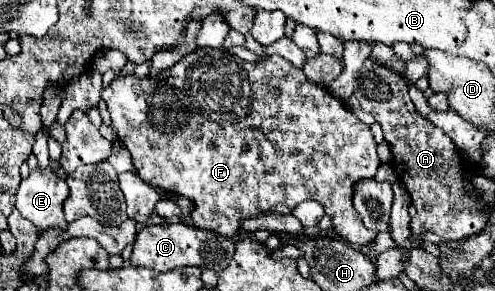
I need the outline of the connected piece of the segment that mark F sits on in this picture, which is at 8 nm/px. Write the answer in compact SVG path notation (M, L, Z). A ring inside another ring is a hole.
M196 48L194 52L190 52L186 58L182 58L180 62L176 62L170 70L162 72L160 76L156 78L150 78L150 76L142 76L142 78L136 78L132 74L128 76L116 76L112 80L110 86L106 86L102 90L102 100L106 102L108 106L108 112L112 116L112 128L114 132L118 134L120 142L128 148L128 152L132 154L132 164L134 164L134 172L148 184L152 186L158 186L162 190L168 190L168 192L174 192L174 194L180 194L180 196L186 196L190 198L196 208L194 212L190 214L192 218L192 224L196 228L202 228L202 230L212 230L220 236L226 236L226 238L236 238L242 234L242 220L248 220L248 218L254 218L254 216L260 216L260 214L266 214L270 210L274 210L278 204L284 204L292 210L292 206L298 206L300 202L304 200L318 200L324 204L326 208L326 214L332 216L332 224L334 224L334 230L346 238L352 246L364 246L364 244L370 244L374 242L376 238L376 232L372 230L366 230L358 212L354 210L352 206L352 186L356 184L356 180L364 180L364 178L374 178L376 174L376 168L380 166L380 160L378 160L378 154L376 154L376 142L374 142L374 136L372 136L372 130L370 126L366 126L364 122L360 122L344 102L336 100L326 88L322 86L316 86L314 82L310 82L304 72L296 66L292 66L288 60L284 60L282 56L270 56L262 62L246 62L246 60L240 60L238 56L232 56L228 54L226 50L216 50L216 48Z

